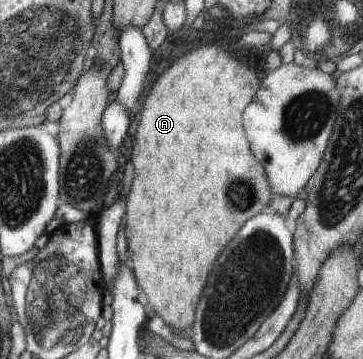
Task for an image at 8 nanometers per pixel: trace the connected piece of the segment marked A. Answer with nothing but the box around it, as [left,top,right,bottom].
[123,44,271,336]

